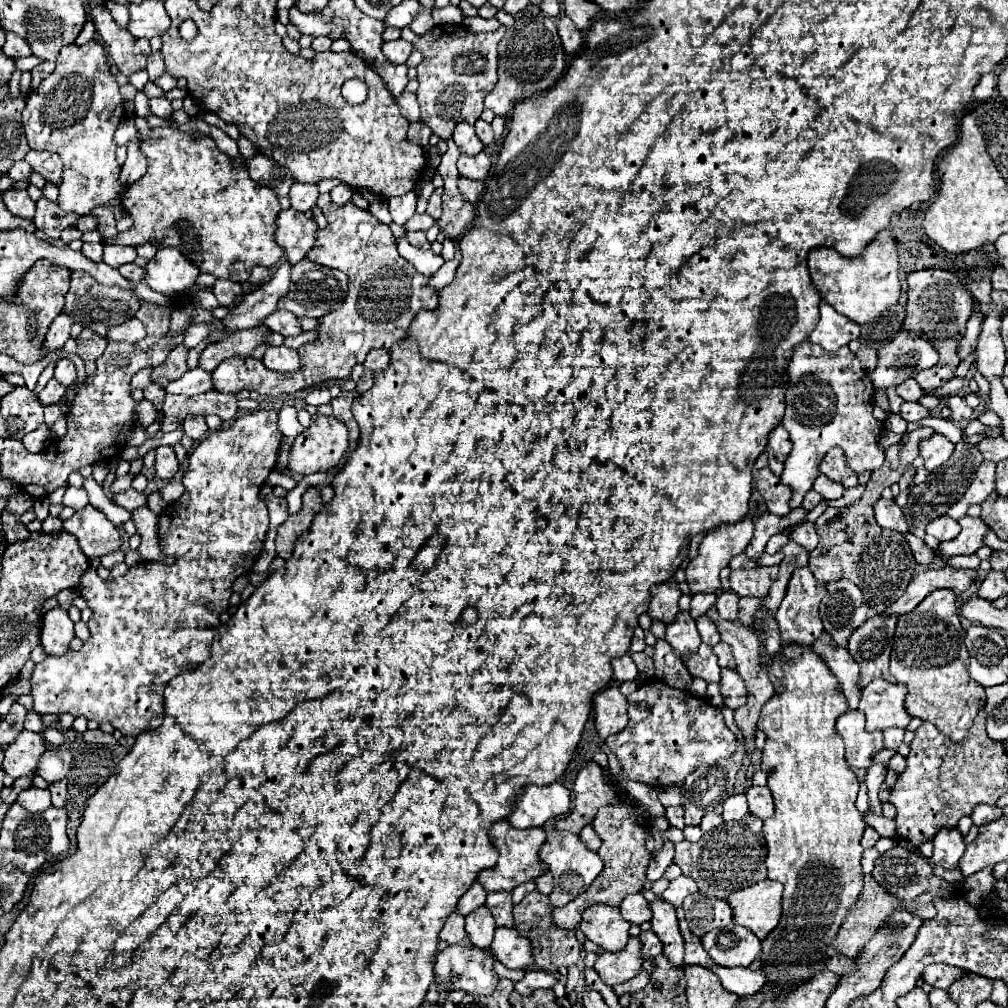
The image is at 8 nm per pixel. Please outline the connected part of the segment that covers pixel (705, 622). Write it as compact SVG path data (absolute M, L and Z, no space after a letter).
M700 616L696 618L696 626L700 636L702 636L702 642L708 644L708 646L716 646L720 642L720 634L718 634L718 628L716 624L708 618L708 616Z

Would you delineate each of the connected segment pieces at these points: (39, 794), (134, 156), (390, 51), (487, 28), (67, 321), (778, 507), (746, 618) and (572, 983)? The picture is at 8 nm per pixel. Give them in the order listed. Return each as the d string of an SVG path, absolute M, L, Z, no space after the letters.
M32 786L24 792L20 792L18 804L24 806L28 812L44 812L46 808L50 808L50 792Z
M136 136L128 144L128 158L126 158L122 172L120 172L122 186L132 186L136 180L140 180L146 174L146 168L148 168L148 162L146 162L146 156L140 148L140 136Z
M392 40L392 42L384 42L384 48L382 48L384 56L394 62L394 64L404 64L412 52L412 44L406 42L406 40Z
M476 15L474 17L466 18L463 20L463 25L468 28L470 32L494 32L500 28L500 22L496 18L490 18L490 20L483 19Z
M62 312L56 316L56 320L52 322L50 330L48 330L48 336L46 336L46 342L44 342L44 352L50 352L50 350L60 350L64 346L64 342L70 338L70 328L72 328L72 318Z
M770 468L758 470L754 488L760 494L760 500L764 502L768 512L778 514L778 516L786 516L790 512L788 496L792 496L792 492L788 492L788 488L784 488L784 484L780 484L780 478L774 476L770 472Z
M750 596L740 598L740 602L738 602L738 618L740 618L740 622L750 626L752 624L752 612L756 612L758 606L760 606L760 600L756 600L756 598L750 598Z
M577 964L568 967L565 996L567 997L576 987L580 979L580 969Z

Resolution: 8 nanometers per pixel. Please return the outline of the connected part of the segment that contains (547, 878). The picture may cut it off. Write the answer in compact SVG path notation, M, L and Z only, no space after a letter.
M544 872L544 874L538 876L534 882L536 882L536 890L538 890L540 894L550 894L550 892L552 892L552 874L550 874L550 872Z

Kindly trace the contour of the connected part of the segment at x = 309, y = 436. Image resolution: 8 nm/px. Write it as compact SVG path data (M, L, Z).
M314 414L310 420L310 426L298 436L292 452L290 452L290 470L298 472L302 476L314 474L314 472L328 472L334 466L338 466L340 458L344 456L348 448L348 428L342 420L334 416L322 416Z

